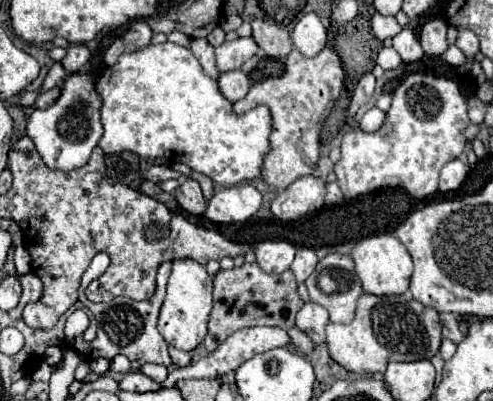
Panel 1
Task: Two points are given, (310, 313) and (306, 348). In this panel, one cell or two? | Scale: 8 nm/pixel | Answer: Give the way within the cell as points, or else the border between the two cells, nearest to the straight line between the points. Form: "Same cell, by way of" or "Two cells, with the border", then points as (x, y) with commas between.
Two cells, with the border (296, 327), (299, 328), (299, 330), (305, 332), (305, 334), (307, 334), (307, 336), (309, 336), (309, 338), (313, 341), (314, 345)

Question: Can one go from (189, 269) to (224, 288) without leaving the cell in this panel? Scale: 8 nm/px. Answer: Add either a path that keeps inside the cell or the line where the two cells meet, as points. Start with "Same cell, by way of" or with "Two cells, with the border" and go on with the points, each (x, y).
Two cells, with the border (203, 343), (203, 340), (205, 339), (205, 336), (208, 332), (208, 321), (210, 320), (210, 315), (212, 312), (212, 291), (214, 288), (214, 277)

